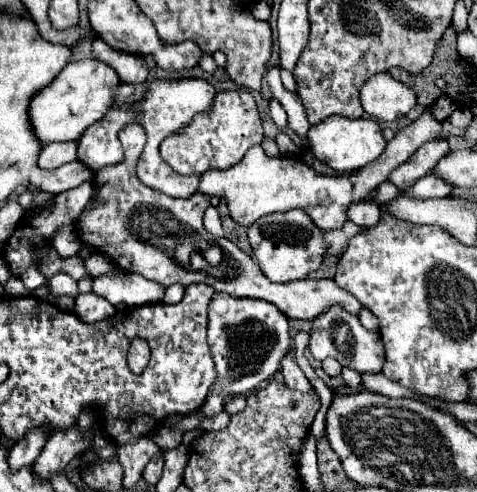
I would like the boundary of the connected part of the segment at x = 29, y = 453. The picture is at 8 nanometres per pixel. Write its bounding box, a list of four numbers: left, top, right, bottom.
[8,428,50,470]

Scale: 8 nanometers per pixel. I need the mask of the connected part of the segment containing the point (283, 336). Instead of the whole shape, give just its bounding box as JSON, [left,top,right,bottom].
[202,294,292,416]

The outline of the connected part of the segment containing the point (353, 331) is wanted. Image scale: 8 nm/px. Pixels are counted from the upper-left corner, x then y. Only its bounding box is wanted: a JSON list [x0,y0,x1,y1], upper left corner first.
[310,306,384,374]

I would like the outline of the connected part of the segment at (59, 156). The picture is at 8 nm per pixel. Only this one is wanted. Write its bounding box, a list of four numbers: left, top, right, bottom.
[38,142,76,170]

